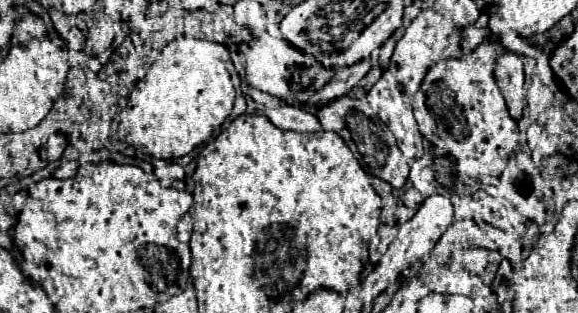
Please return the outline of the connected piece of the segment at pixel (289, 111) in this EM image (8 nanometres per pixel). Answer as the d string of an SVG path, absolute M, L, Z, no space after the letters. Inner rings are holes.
M279 105L265 111L265 117L269 123L275 123L279 129L291 129L291 131L303 131L303 133L315 133L321 129L315 115L311 115L305 107L293 107L293 105Z

